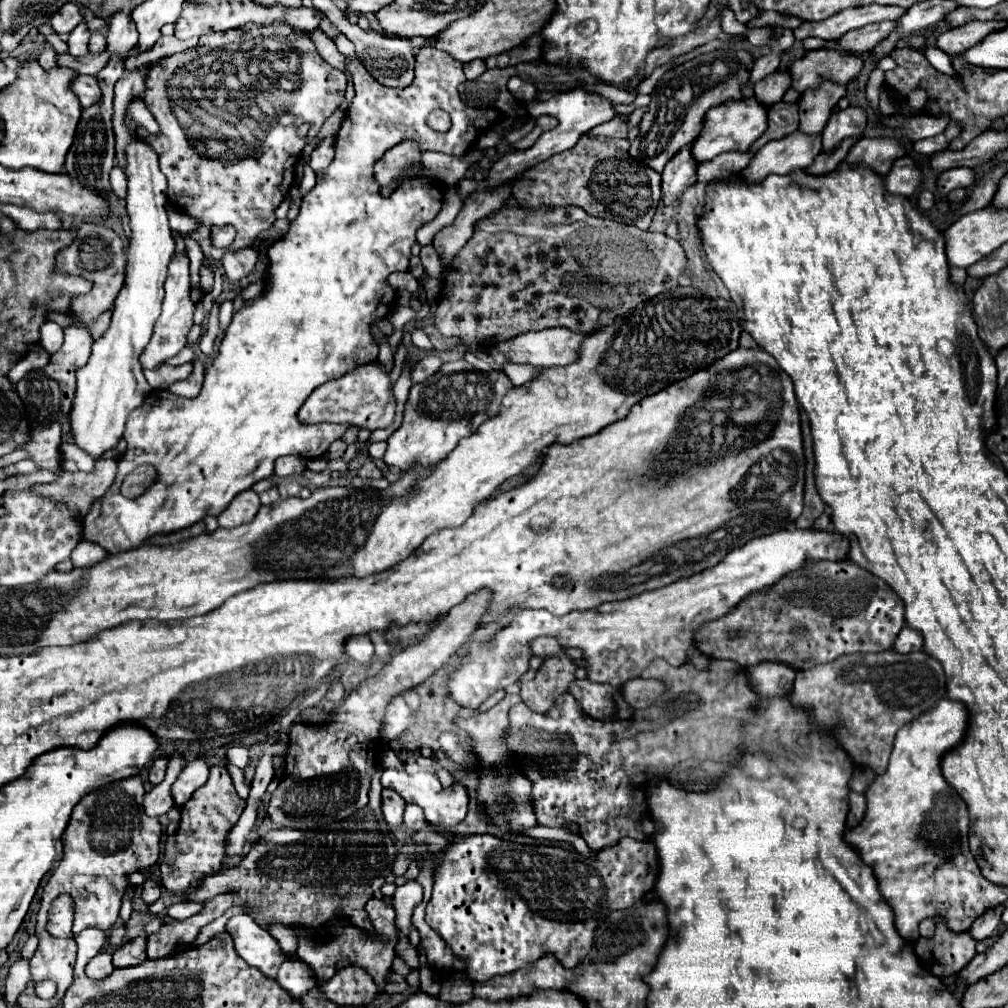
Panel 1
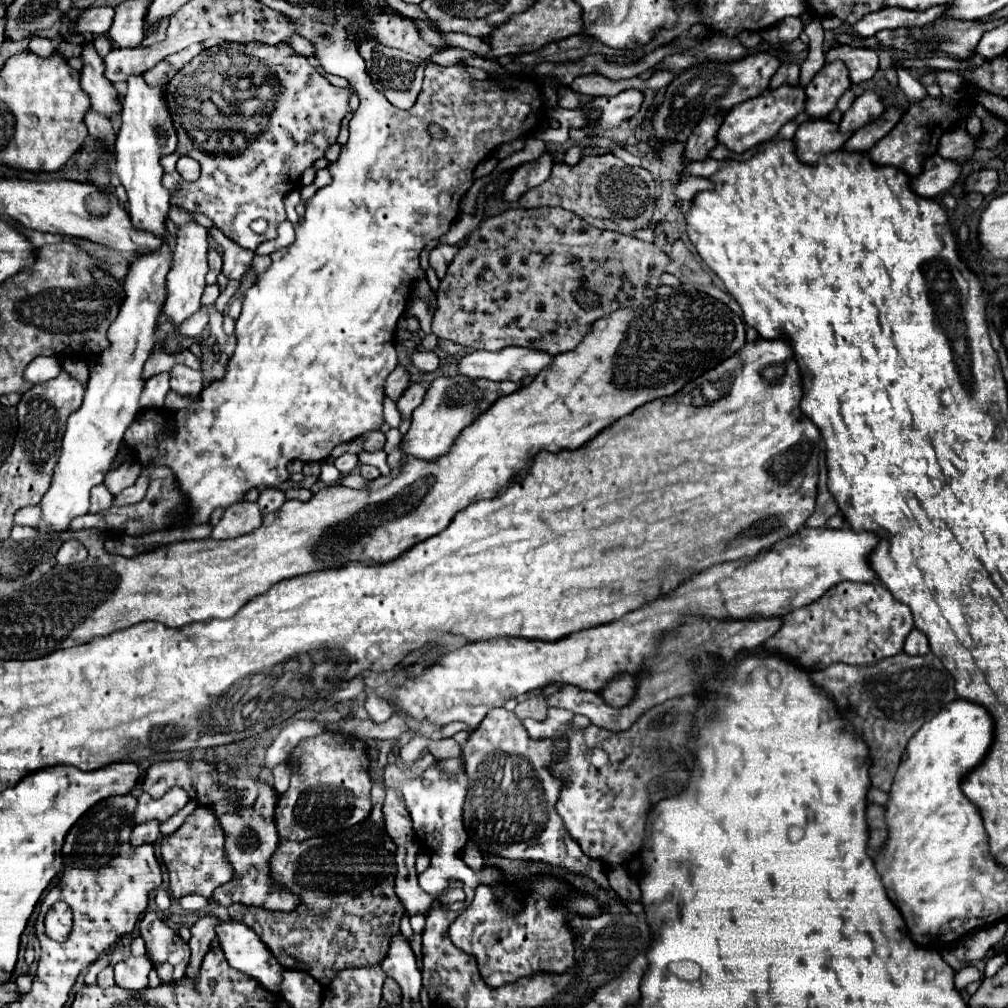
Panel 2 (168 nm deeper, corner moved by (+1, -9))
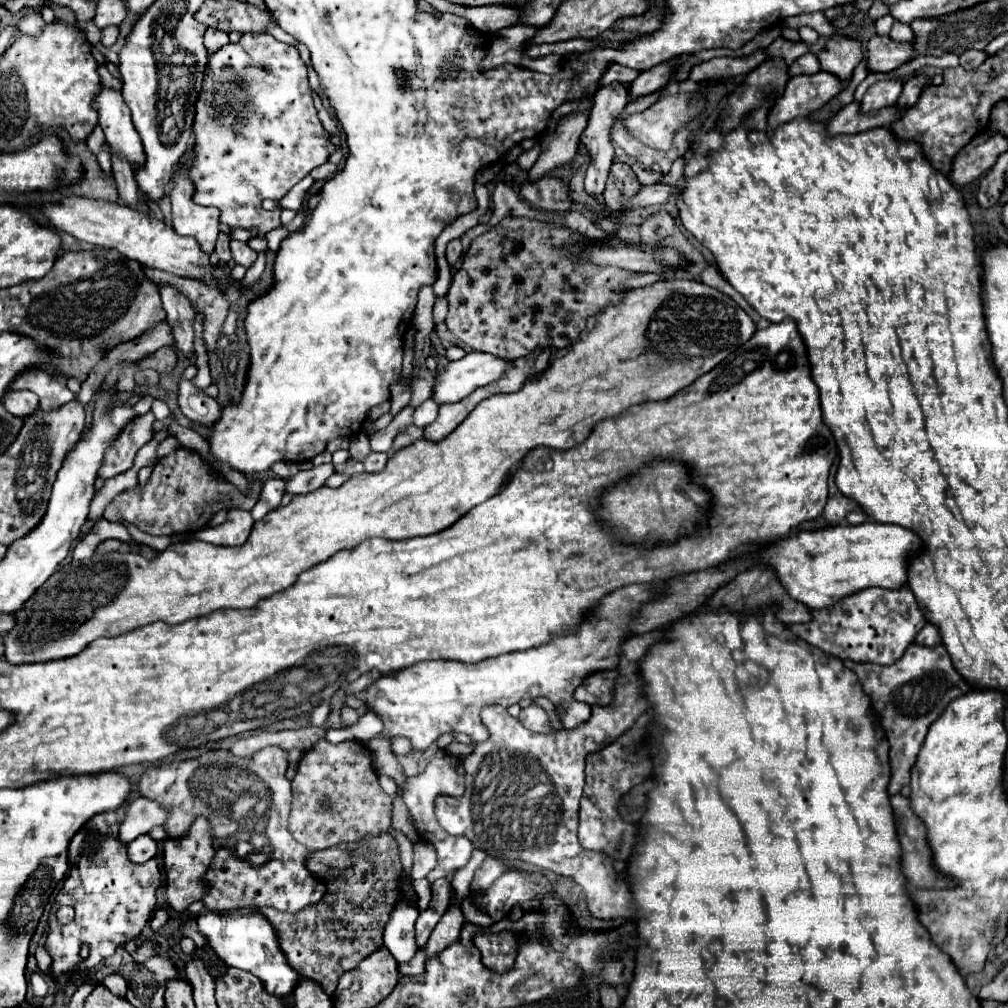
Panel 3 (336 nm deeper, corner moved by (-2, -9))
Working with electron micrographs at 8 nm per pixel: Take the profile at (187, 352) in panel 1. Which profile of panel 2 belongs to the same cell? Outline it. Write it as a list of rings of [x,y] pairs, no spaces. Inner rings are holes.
[[[161,373],[151,377],[145,383],[143,395],[141,395],[141,409],[161,409],[163,407],[163,399],[169,391],[169,373]]]

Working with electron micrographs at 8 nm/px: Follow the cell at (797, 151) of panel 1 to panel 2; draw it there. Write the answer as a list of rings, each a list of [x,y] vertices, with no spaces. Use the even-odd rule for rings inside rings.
[[[827,119],[823,121],[805,121],[801,123],[795,143],[797,155],[805,163],[815,163],[821,155],[839,149],[851,133],[839,133],[839,125]]]

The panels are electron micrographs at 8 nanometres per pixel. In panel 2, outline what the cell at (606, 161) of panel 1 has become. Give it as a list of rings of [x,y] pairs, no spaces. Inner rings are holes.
[[[613,153],[583,157],[577,165],[555,163],[549,179],[539,187],[529,189],[519,197],[521,207],[563,207],[589,225],[605,231],[617,231],[631,235],[633,231],[647,227],[655,209],[655,179],[643,167],[629,167]]]

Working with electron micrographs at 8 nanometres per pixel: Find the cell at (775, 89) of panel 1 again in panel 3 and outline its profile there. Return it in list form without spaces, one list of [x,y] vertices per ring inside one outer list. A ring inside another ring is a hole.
[[[806,53],[802,55],[800,59],[796,59],[790,69],[788,69],[788,75],[790,77],[796,77],[796,75],[812,75],[812,73],[818,73],[820,71],[820,63],[818,63],[818,57],[812,55],[812,53]]]

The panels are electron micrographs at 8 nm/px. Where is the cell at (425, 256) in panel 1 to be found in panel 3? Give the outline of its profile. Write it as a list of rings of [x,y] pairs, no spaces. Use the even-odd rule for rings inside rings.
[[[454,239],[454,241],[450,241],[448,247],[446,247],[446,259],[448,259],[448,263],[454,267],[460,257],[462,257],[462,245],[460,245],[460,239]]]

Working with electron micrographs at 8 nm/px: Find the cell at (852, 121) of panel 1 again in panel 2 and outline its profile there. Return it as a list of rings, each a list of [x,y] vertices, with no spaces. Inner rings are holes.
[[[865,91],[863,95],[859,95],[853,105],[843,113],[843,119],[839,123],[841,131],[849,133],[849,131],[857,131],[859,127],[875,121],[881,113],[885,111],[885,103],[883,97],[877,95],[875,91]]]

